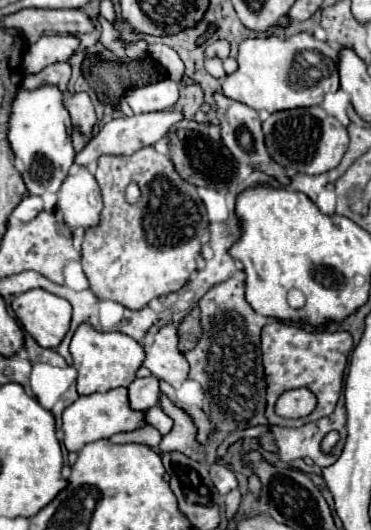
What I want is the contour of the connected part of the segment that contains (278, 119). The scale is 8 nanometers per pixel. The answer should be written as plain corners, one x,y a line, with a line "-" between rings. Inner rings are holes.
320,107
272,113
262,123
262,131
266,137
270,157
290,173
306,173
306,175
326,173
340,163
342,155
348,149
348,131
340,125
336,117
324,113

